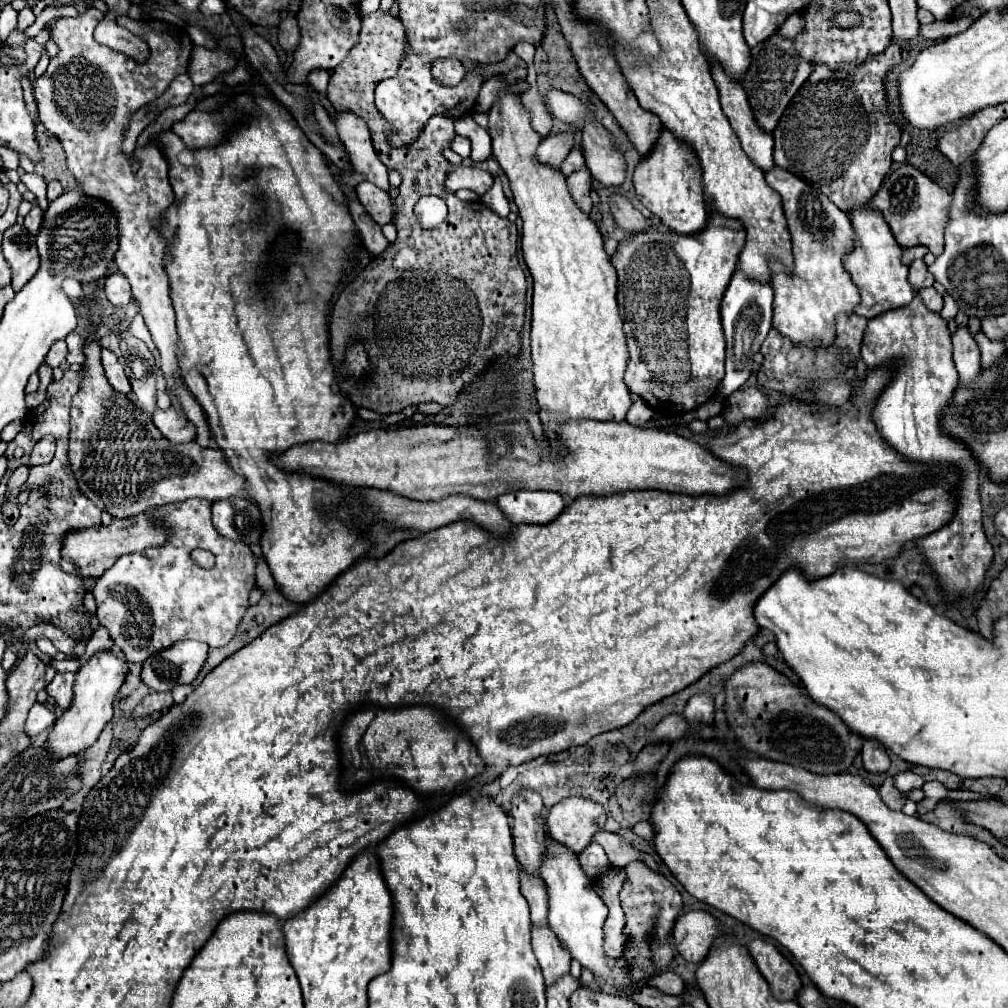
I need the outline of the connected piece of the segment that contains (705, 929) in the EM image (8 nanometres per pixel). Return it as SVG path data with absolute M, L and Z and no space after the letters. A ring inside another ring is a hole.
M691 910L675 920L671 938L677 952L687 962L699 964L707 956L717 934L719 934L719 926L711 914L701 910Z

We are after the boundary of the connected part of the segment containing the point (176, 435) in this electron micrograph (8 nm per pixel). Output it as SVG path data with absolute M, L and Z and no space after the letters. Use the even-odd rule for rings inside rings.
M173 404L169 406L169 410L157 410L153 414L153 422L161 430L161 434L167 440L171 440L173 444L191 442L197 436L195 424L189 422L187 416L181 416L181 412L177 412L177 408L173 408Z

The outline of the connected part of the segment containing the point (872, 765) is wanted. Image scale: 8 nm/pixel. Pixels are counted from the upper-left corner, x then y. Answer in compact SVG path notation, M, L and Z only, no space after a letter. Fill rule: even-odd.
M865 740L861 756L863 756L865 770L869 770L869 772L887 772L887 768L889 768L889 754L883 748L883 744L873 742L873 740Z

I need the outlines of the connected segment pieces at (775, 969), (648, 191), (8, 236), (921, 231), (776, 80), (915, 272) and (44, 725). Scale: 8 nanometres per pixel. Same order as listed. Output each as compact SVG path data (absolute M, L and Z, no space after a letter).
M751 940L747 948L755 958L759 972L769 982L773 996L777 1000L795 1000L801 980L793 964L777 950L777 946L765 940Z
M661 130L661 136L657 144L653 146L653 152L645 156L645 160L639 160L635 174L633 174L633 184L637 190L637 198L657 216L665 226L673 228L679 234L695 234L707 224L707 212L705 204L701 204L701 188L697 188L697 160L665 132Z
M15 224L3 236L3 254L13 268L13 290L19 292L39 268L39 252L35 238L25 230L25 226Z
M901 164L885 178L885 182L881 184L879 192L873 196L871 202L873 208L883 212L895 240L903 248L923 244L935 256L943 252L943 230L947 224L947 208L951 202L951 194L937 186L933 180L929 180L923 172L919 172L911 164Z
M773 34L769 40L765 40L765 44L757 44L757 48L751 48L751 64L745 76L741 78L741 84L747 92L753 116L757 124L761 124L761 128L765 128L769 134L773 132L789 100L809 78L811 70L813 66L807 60L801 60L801 56L797 56L797 50L793 48L793 38L783 38L781 34Z
M913 260L913 264L909 266L909 282L911 284L921 284L921 288L925 288L927 284L933 284L935 278L927 270L927 264L923 260Z
M35 704L33 708L31 708L31 712L29 712L29 718L27 718L27 724L25 724L25 732L33 738L33 736L37 736L39 732L43 732L43 730L47 730L53 722L55 722L55 712L49 708L49 706L45 706L45 704Z

